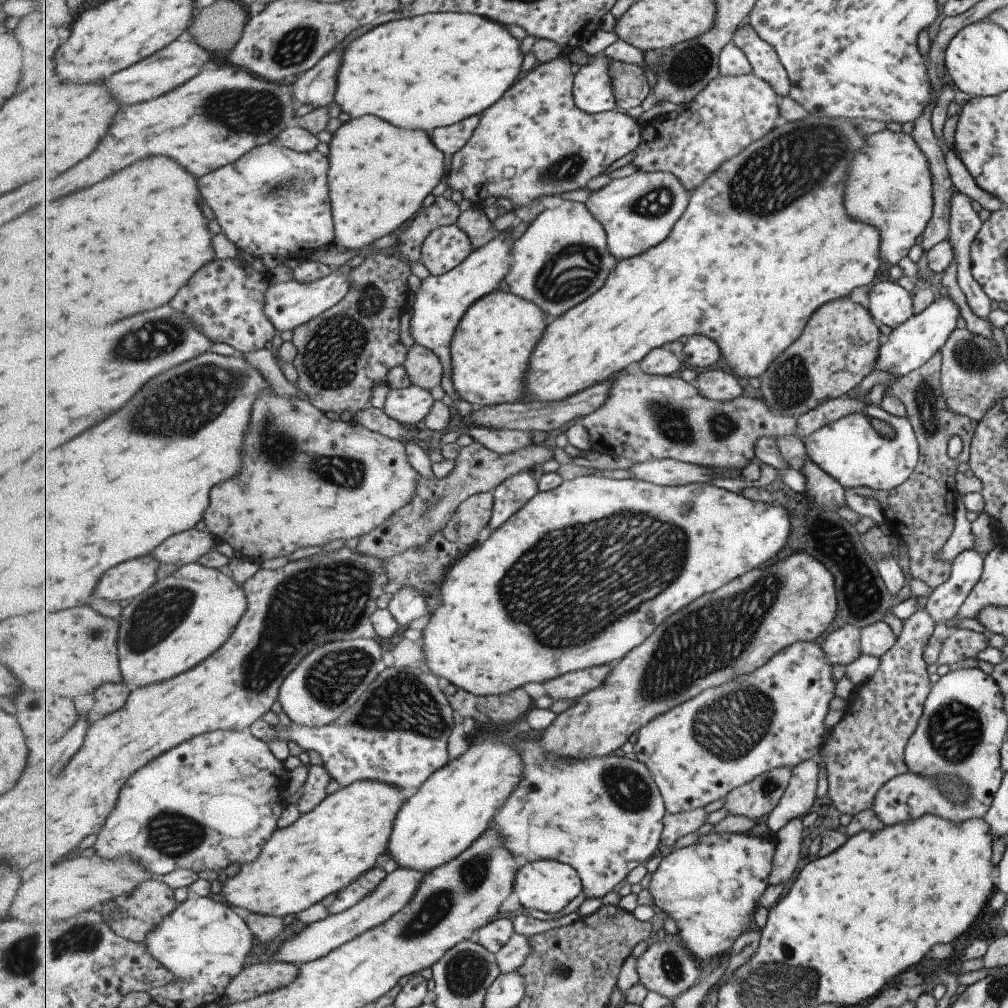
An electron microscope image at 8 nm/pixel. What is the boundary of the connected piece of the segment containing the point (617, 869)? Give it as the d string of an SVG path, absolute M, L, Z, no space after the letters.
M524 737L521 740L517 740L515 746L519 748L519 756L523 756L523 764L526 765L526 775L523 776L523 782L519 784L519 788L515 788L515 794L511 796L509 802L505 803L505 806L495 816L495 820L491 822L491 828L499 830L499 834L506 841L509 852L513 852L519 858L525 856L529 863L549 859L571 864L573 868L578 869L579 876L582 877L586 898L599 898L600 900L603 896L607 896L609 892L615 890L633 872L633 868L637 868L641 864L645 865L647 860L652 858L653 854L657 852L659 844L662 843L663 830L666 827L665 818L668 810L666 809L666 801L657 782L655 782L653 774L651 774L650 768L643 761L639 761L634 756L623 755L621 757L615 756L615 754L599 758L573 758L573 760L571 758L563 758L563 756L559 758L555 754L544 752L540 741L529 740L529 738Z

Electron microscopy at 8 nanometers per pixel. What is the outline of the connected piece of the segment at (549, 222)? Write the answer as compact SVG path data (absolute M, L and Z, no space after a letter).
M564 201L558 208L544 210L514 244L510 272L506 283L509 291L539 306L550 319L567 315L585 300L591 299L610 279L619 260L610 252L606 229L581 202Z

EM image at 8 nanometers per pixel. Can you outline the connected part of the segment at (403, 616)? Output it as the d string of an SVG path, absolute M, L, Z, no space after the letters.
M403 588L392 596L388 609L395 616L401 629L409 628L415 618L421 617L427 608L425 596L416 588Z

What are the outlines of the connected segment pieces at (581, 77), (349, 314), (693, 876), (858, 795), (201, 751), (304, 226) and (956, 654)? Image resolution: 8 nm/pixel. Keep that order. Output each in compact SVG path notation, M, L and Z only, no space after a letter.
M597 53L593 62L580 67L574 75L574 104L583 112L603 114L615 108L614 76L609 61L603 53Z
M437 198L429 208L422 208L409 225L396 234L398 244L393 250L399 252L401 256L386 256L375 252L366 255L364 262L350 272L352 288L349 295L334 308L293 331L292 342L298 349L297 359L293 362L298 372L298 390L305 393L311 404L323 413L333 412L341 418L349 419L359 410L371 407L369 400L373 385L385 382L391 368L406 363L409 349L401 344L399 328L401 328L401 316L408 309L409 276L412 274L409 265L421 261L424 240L431 232L446 225L456 225L461 214L459 204L443 198Z
M709 832L698 837L695 844L676 849L662 858L658 869L652 874L648 891L652 902L665 914L673 916L678 935L683 944L697 957L703 969L713 956L730 954L739 936L749 932L749 922L754 920L757 902L767 890L774 866L777 839L773 834L766 838L745 833Z
M922 606L903 620L900 634L894 640L893 646L878 657L879 664L874 676L851 690L847 699L846 714L831 728L831 732L828 732L828 740L824 741L824 748L817 760L825 764L827 795L840 813L853 816L871 809L879 788L893 776L906 772L903 763L904 749L922 714L922 705L931 686L922 652L935 625Z
M250 729L241 732L211 731L197 736L185 744L173 748L171 752L159 756L159 760L153 760L151 764L147 764L147 768L141 768L135 776L131 776L131 784L127 784L127 788L123 788L123 796L119 796L119 808L115 808L115 812L111 814L111 820L107 820L107 824L103 826L103 832L97 834L98 838L93 845L95 853L111 860L121 858L121 856L131 856L131 858L139 860L145 868L149 868L153 876L160 879L179 869L191 869L195 872L215 870L218 873L235 862L239 862L240 865L251 864L259 858L263 848L270 842L271 836L278 831L277 822L285 810L283 804L286 803L281 800L281 784L285 784L289 778L288 774L283 762L275 756L274 752L271 752L270 744L253 736Z
M273 142L255 147L237 162L202 176L198 184L222 234L240 249L243 256L260 259L269 254L280 260L296 258L301 262L308 260L320 248L334 246L336 240L329 173L330 160L327 155L316 151L299 153Z
M952 628L941 643L936 660L937 665L955 664L968 658L976 658L977 653L989 646L986 634L967 629Z

